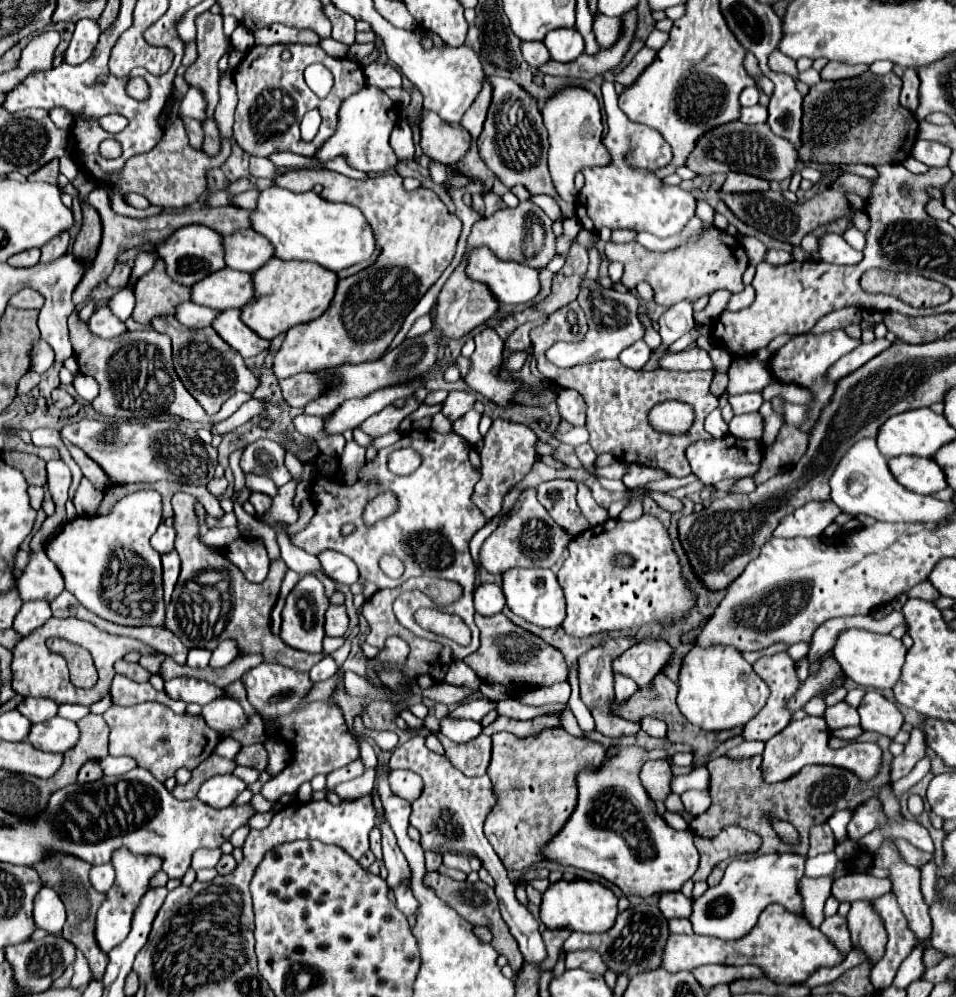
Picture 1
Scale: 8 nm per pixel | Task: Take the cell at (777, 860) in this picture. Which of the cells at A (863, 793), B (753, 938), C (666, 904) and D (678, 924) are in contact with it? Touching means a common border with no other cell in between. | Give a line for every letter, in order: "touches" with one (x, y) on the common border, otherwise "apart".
A: touches (781, 853)
B: touches (754, 924)
C: touches (691, 908)
D: touches (691, 925)

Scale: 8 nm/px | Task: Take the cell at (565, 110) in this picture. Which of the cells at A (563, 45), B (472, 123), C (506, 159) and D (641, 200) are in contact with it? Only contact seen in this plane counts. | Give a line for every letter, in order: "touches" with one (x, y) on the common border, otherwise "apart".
A: apart
B: apart
C: touches (547, 160)
D: touches (600, 166)

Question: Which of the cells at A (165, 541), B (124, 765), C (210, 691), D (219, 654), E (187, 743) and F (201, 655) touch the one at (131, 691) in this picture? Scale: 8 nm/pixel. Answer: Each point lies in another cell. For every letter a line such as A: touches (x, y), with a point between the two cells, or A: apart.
A: apart
B: apart
C: touches (176, 699)
D: apart
E: touches (152, 701)
F: apart

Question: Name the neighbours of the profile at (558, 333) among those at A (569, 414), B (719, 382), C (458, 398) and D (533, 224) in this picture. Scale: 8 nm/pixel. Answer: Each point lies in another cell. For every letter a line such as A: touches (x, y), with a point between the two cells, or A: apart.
A: touches (582, 399)
B: touches (709, 386)
C: apart
D: apart

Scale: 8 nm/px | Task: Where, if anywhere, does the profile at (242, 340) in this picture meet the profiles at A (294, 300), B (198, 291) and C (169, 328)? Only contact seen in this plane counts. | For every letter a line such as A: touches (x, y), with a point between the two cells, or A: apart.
A: touches (250, 327)
B: touches (230, 308)
C: touches (227, 343)

